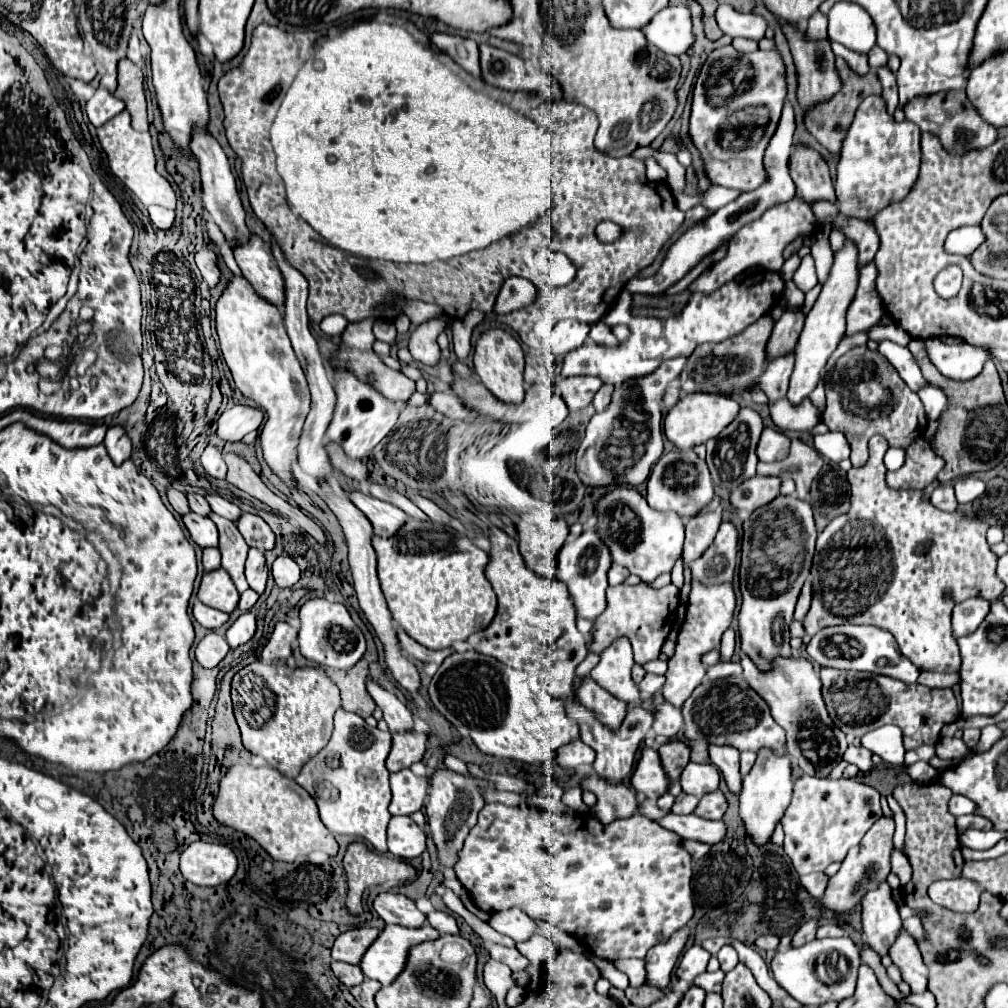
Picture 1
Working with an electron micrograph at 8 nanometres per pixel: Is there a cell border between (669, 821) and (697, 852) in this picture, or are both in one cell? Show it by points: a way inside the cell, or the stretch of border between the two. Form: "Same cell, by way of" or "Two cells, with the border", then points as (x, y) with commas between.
Two cells, with the border (681, 839), (695, 840), (698, 842), (703, 842), (704, 844), (711, 845)

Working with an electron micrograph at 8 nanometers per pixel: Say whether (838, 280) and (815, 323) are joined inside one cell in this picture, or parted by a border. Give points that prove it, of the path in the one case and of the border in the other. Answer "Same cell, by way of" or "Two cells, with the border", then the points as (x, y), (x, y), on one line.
Same cell, by way of (838, 288)

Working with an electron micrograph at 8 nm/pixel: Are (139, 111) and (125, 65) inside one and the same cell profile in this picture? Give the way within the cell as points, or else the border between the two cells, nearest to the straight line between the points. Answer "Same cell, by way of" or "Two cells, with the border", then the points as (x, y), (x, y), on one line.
Same cell, by way of (134, 88)

